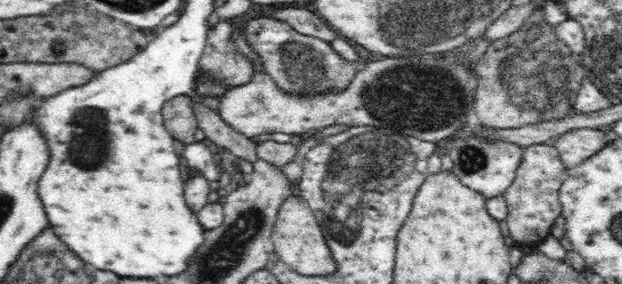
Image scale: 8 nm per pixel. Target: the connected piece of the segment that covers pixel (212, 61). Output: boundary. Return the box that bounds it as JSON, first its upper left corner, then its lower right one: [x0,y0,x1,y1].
[199,19,256,86]

